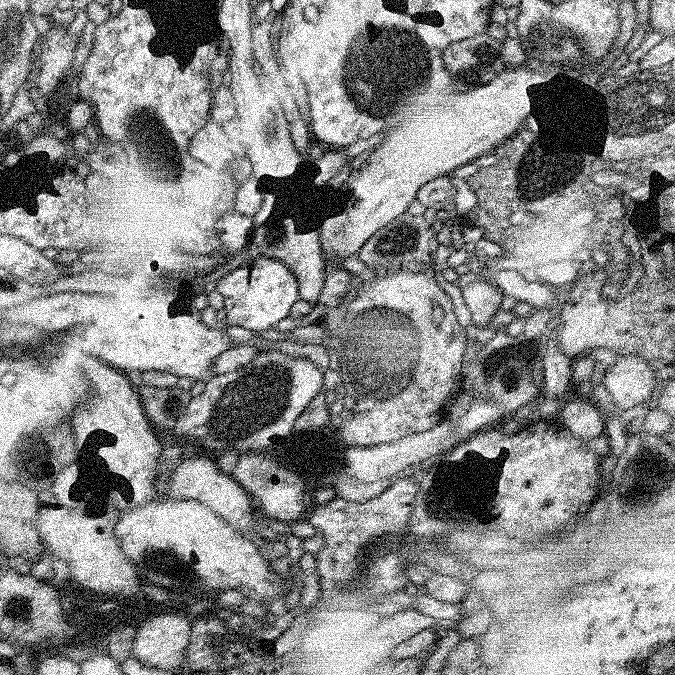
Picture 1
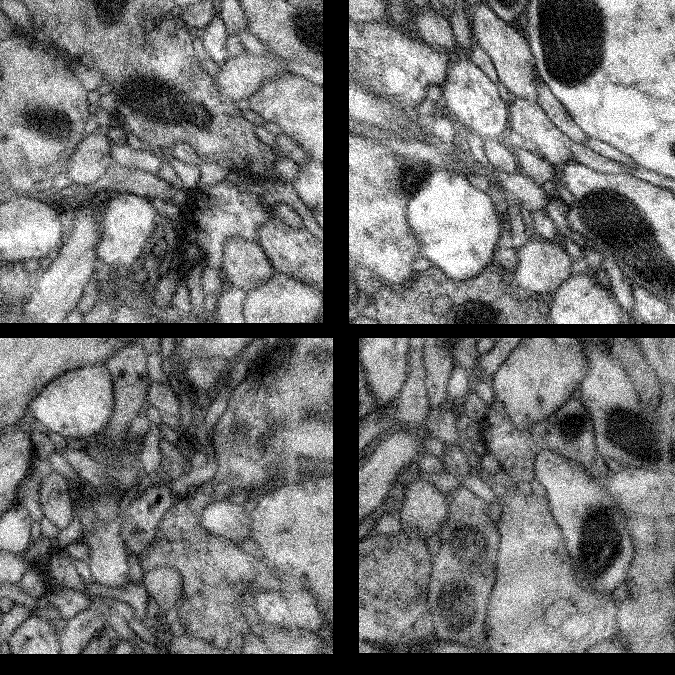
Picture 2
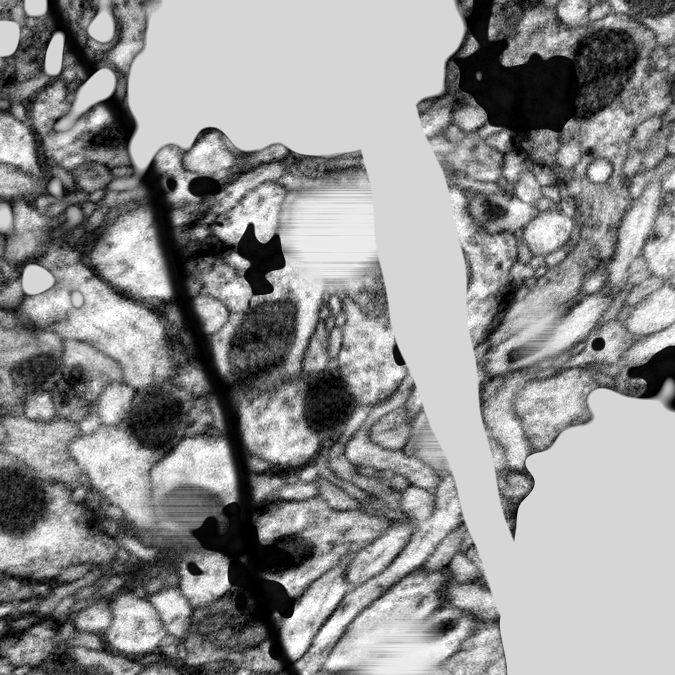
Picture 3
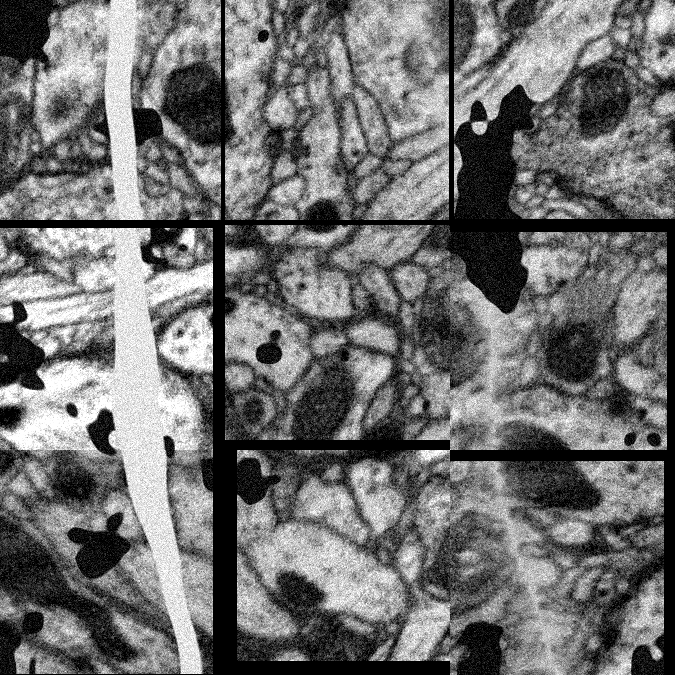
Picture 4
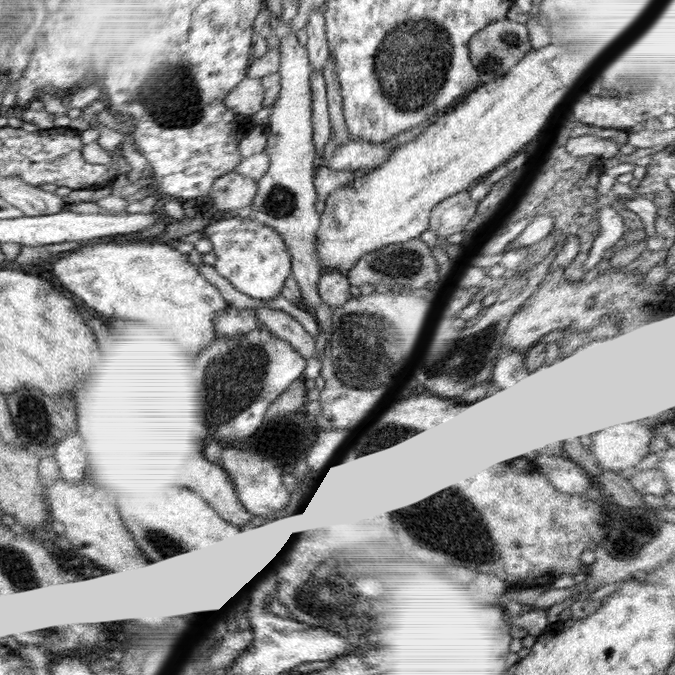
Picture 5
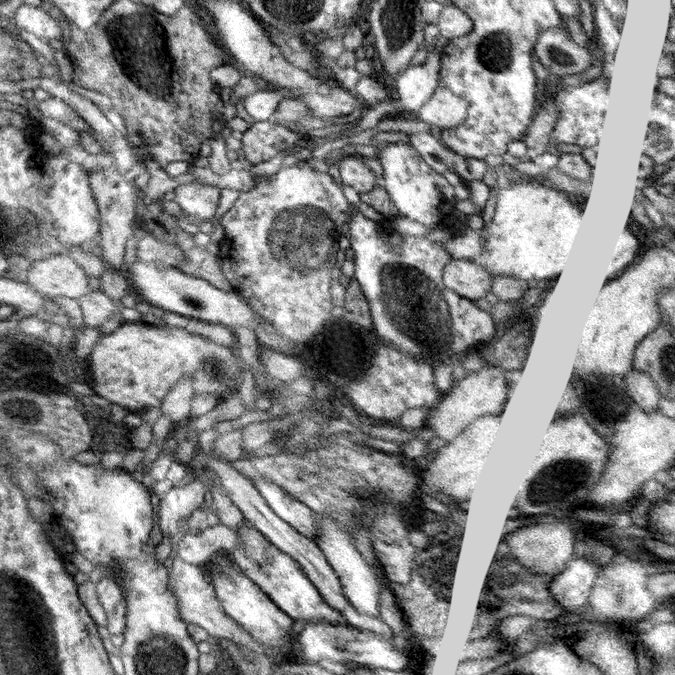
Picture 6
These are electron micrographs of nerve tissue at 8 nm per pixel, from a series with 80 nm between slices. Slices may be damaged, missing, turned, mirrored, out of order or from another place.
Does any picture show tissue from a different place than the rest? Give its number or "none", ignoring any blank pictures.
2

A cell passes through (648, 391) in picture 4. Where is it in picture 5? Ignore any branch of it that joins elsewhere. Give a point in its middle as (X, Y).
(507, 372)

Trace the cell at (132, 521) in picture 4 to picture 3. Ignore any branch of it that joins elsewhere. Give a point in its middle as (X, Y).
(114, 407)

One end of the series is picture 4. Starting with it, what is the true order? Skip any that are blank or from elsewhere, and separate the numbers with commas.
4, 5, 1, 6, 3

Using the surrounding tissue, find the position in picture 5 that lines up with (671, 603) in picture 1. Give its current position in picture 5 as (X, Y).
(651, 644)

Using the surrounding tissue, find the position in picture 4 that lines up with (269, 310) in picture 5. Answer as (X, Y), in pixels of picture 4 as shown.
(345, 321)

